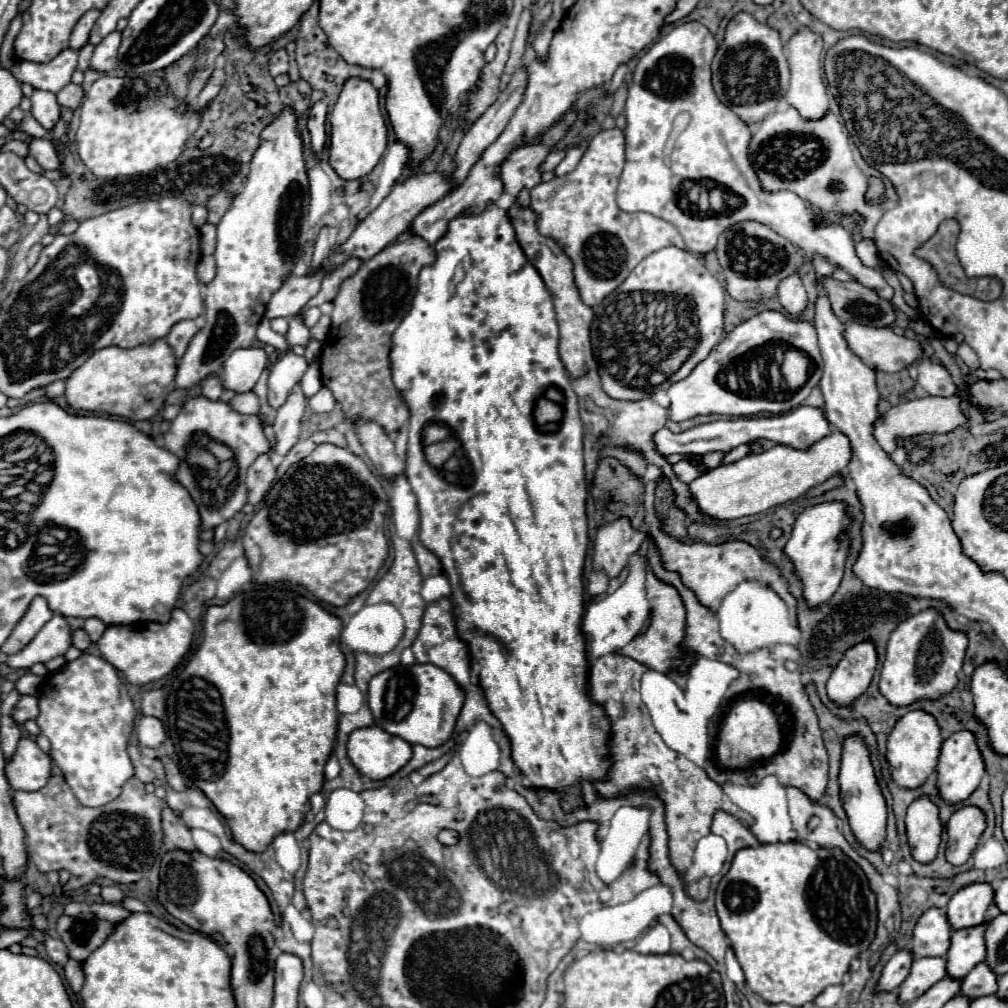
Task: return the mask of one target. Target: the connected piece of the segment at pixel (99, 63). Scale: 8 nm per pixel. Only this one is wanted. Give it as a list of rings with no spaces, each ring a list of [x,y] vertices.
[[[113,32],[109,34],[101,44],[95,46],[95,52],[91,56],[91,70],[97,70],[97,72],[111,72],[115,68],[115,62],[117,62],[117,46],[121,42],[121,36],[119,32]]]

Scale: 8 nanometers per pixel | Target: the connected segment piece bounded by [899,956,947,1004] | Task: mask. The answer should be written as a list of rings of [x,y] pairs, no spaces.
[[[931,956],[931,958],[915,958],[909,976],[901,984],[899,1000],[909,1004],[927,992],[935,982],[939,982],[947,974],[947,958]]]

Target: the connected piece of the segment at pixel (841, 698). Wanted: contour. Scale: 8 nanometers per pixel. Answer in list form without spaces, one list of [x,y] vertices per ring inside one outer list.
[[[865,640],[851,646],[843,654],[841,662],[837,664],[835,672],[827,682],[829,698],[835,700],[837,704],[851,704],[857,696],[861,696],[867,690],[875,674],[875,666],[877,666],[875,642]]]

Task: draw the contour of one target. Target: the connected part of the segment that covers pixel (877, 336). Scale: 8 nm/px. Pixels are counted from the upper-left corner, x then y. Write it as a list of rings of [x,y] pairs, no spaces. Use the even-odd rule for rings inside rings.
[[[849,322],[845,338],[849,342],[849,348],[865,364],[883,372],[905,370],[923,356],[923,344],[919,338],[899,336],[891,328],[877,330]]]

